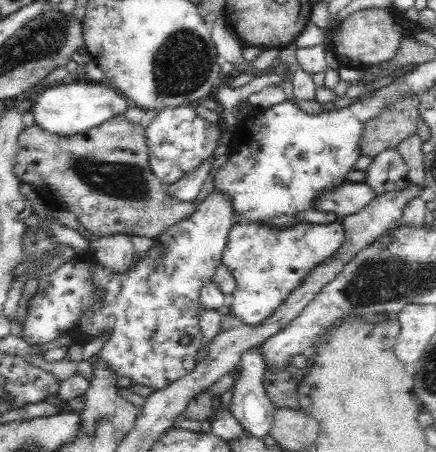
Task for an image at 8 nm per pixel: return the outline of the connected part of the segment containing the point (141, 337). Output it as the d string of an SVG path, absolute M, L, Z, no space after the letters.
M213 191L197 206L195 213L191 213L191 217L185 217L182 222L174 223L157 234L152 247L145 255L135 254L124 272L105 268L92 253L76 254L76 261L92 263L90 281L94 285L94 293L100 294L96 295L98 297L96 302L80 311L79 320L75 320L65 334L72 337L73 345L86 343L102 335L103 345L95 353L94 359L104 363L114 373L116 379L129 379L130 385L142 385L152 389L153 392L173 385L175 381L193 371L196 367L195 356L204 346L203 332L199 324L202 312L199 293L205 285L213 282L213 275L217 271L217 265L222 263L227 237L234 223L229 200L222 193Z

